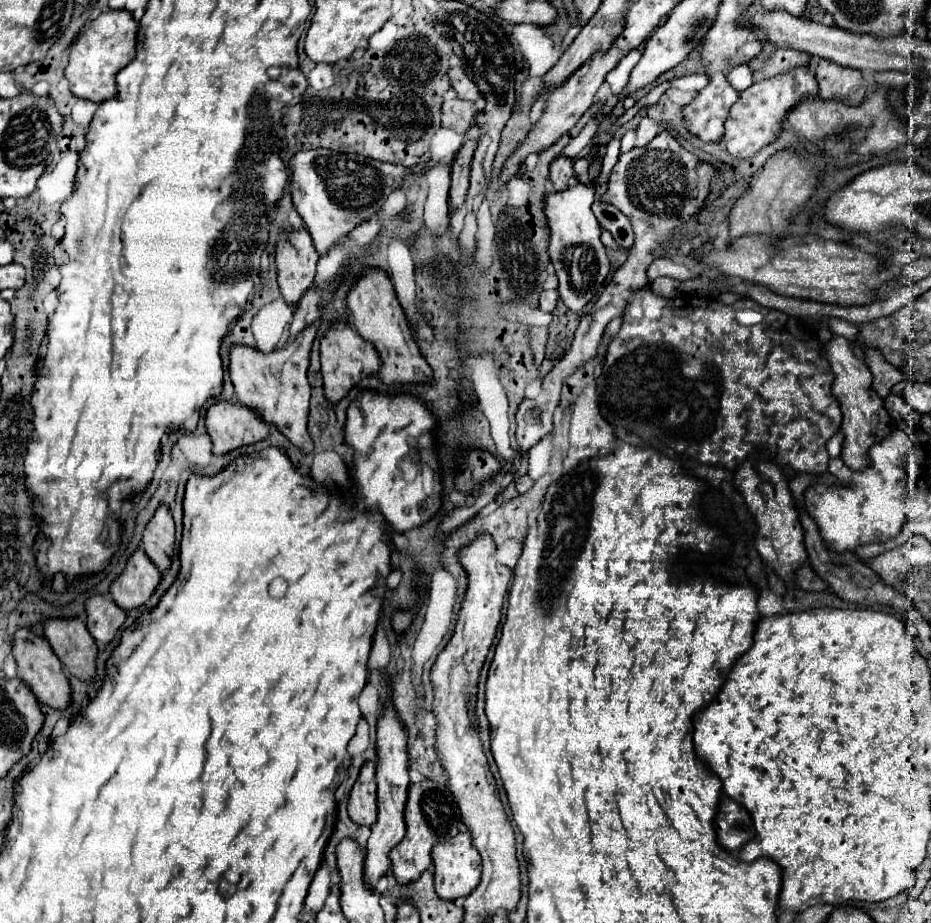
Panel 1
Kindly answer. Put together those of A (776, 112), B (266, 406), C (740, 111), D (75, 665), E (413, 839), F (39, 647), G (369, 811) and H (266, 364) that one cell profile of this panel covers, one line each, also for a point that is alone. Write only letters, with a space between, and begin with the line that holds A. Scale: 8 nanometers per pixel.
A C
B H
D
E
F
G

